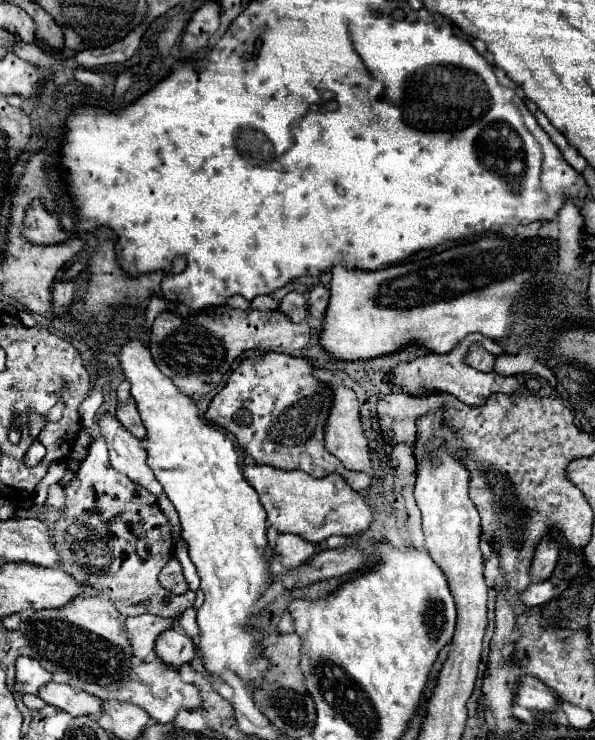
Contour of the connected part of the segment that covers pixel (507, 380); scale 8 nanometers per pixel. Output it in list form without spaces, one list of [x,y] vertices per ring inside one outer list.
[[[468,334],[448,354],[426,354],[426,356],[420,356],[416,360],[410,360],[410,362],[404,362],[404,364],[392,368],[394,378],[390,380],[390,384],[400,386],[404,392],[408,392],[412,396],[418,396],[418,394],[424,394],[424,392],[448,392],[468,406],[482,406],[496,392],[512,394],[518,388],[522,388],[522,378],[518,378],[518,376],[484,374],[484,372],[478,372],[474,368],[468,368],[464,364],[464,358],[466,358],[468,346],[472,342],[480,342],[492,354],[502,354],[502,348],[492,338],[486,338],[482,334]]]

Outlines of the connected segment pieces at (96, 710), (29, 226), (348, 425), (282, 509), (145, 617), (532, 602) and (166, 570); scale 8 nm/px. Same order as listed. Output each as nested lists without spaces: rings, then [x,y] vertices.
[[[48,682],[40,688],[38,696],[50,704],[56,706],[70,716],[86,716],[86,714],[100,714],[100,700],[90,696],[88,692],[76,692],[70,684],[56,684]]]
[[[38,199],[32,200],[26,208],[22,236],[30,244],[60,244],[70,238],[58,218]]]
[[[328,382],[328,386],[332,388],[332,406],[330,406],[330,416],[326,420],[324,426],[324,446],[330,454],[334,454],[342,466],[346,470],[358,470],[358,472],[374,472],[374,464],[372,464],[372,452],[368,448],[368,440],[366,440],[366,432],[360,424],[360,404],[354,392],[350,392],[344,386],[338,386],[334,382]]]
[[[244,466],[244,478],[260,494],[260,502],[266,508],[268,524],[278,532],[290,532],[306,542],[318,544],[328,536],[352,536],[366,530],[372,522],[372,506],[364,496],[350,490],[340,476],[326,476],[316,480],[306,472],[288,472],[280,468]]]
[[[142,614],[124,620],[124,634],[132,646],[132,654],[136,658],[146,658],[148,652],[154,650],[154,638],[172,628],[172,620],[164,620],[152,614]]]
[[[548,580],[544,584],[530,584],[522,594],[520,594],[520,602],[528,608],[532,606],[542,606],[546,604],[550,598],[556,596],[556,586],[552,586]]]
[[[168,560],[168,564],[166,564],[166,566],[162,568],[162,572],[160,572],[160,584],[162,584],[164,588],[172,590],[172,592],[186,592],[188,590],[188,584],[186,578],[184,578],[184,574],[182,574],[180,570],[182,570],[182,568],[180,568],[178,562],[172,562],[172,564],[170,564],[170,560]]]

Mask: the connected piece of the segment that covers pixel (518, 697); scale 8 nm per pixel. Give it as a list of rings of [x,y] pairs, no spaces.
[[[520,676],[514,700],[516,700],[514,704],[520,704],[532,710],[542,710],[542,712],[554,710],[560,702],[556,692],[550,690],[544,682],[540,682],[534,676]]]

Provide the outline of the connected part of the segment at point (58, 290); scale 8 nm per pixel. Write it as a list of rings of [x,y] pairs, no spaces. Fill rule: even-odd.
[[[54,282],[54,292],[52,292],[54,318],[62,318],[64,314],[68,314],[72,294],[74,294],[74,282]]]

